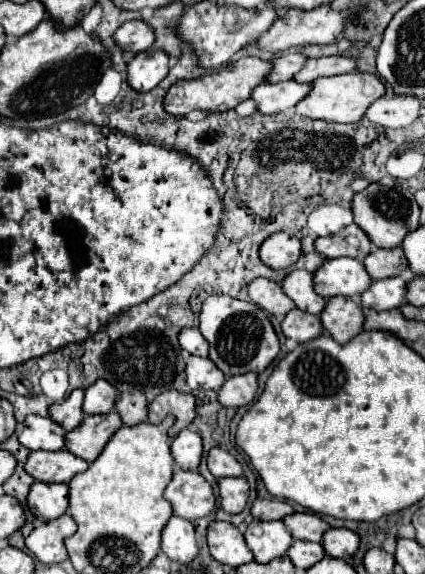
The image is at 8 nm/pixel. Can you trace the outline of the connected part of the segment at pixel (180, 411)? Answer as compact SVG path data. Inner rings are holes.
M170 389L170 391L160 393L158 397L154 397L154 401L148 405L148 421L154 423L154 425L162 423L164 417L170 415L170 413L176 417L176 425L170 429L170 437L174 439L196 417L194 395Z

